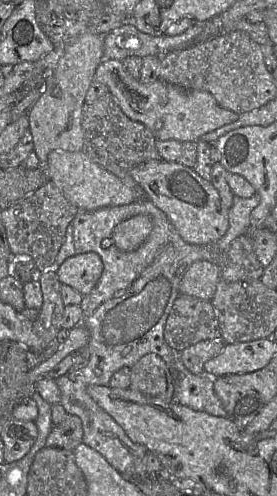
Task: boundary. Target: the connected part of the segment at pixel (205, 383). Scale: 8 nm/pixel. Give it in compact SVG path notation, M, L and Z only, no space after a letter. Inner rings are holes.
M255 193L250 198L241 198L234 195L233 204L228 209L229 227L225 235L216 243L207 245L195 245L185 242L178 234L175 227L166 214L157 208L149 199L138 199L133 203L121 206L104 207L94 211L79 209L73 223L73 241L76 254L86 252L97 253L103 262L102 275L91 291L85 295L80 306L82 309L82 324L89 333L88 342L89 360L87 364L74 372L55 379L61 394L61 404L70 415L78 416L82 421L83 443L99 452L106 460L126 479L149 476L144 466L144 457L149 451L147 447L134 443L124 429L103 410L88 394L90 385L108 386L115 372L123 367L132 367L143 356L149 353L159 355L168 365L173 376L174 395L173 402L189 407L196 411L206 412L213 416L228 417L220 399L214 391L214 380L206 374L195 375L182 363L180 354L172 350L164 337L164 329L172 306L179 296L179 285L189 269L196 261L207 260L218 264L219 257L225 252L237 237L245 234L251 227L250 214L259 204L260 196ZM136 215L148 216L153 224L152 231L147 240L136 250L126 252L118 249L112 239L112 232L116 225Z

